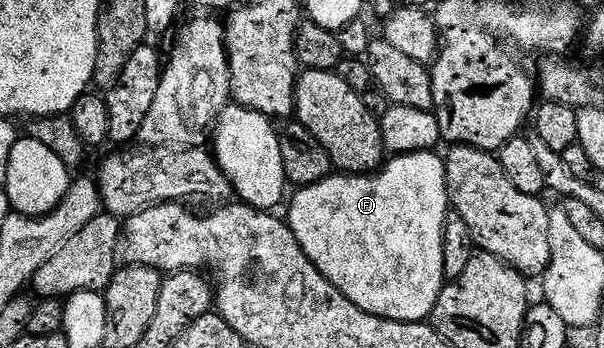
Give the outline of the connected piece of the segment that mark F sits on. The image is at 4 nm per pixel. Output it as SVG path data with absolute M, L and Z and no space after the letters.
M422 151L408 152L402 155L395 155L387 159L382 167L373 174L331 174L325 180L315 184L307 184L299 187L290 204L290 216L288 223L296 242L304 250L306 257L318 267L320 274L332 282L347 296L360 310L364 310L373 316L379 316L381 320L399 320L405 324L416 324L425 321L431 315L442 292L442 286L446 280L444 270L444 250L442 249L442 227L446 221L446 214L450 202L450 195L446 192L446 161L438 152Z

